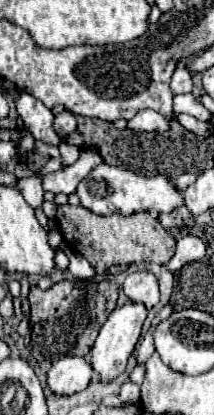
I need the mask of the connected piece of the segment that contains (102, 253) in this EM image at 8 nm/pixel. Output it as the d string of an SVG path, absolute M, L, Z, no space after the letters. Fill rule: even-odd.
M66 204L58 206L56 222L64 239L92 264L96 274L104 274L110 266L116 264L166 264L174 256L176 242L172 234L166 232L162 224L148 212L136 212L132 216L98 216L84 206Z

